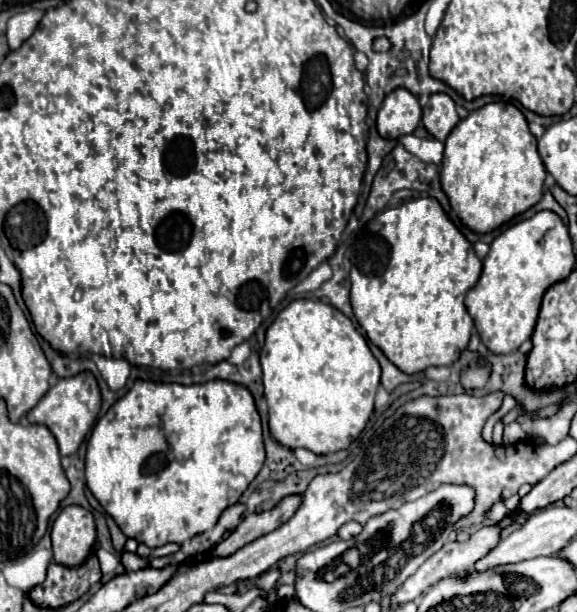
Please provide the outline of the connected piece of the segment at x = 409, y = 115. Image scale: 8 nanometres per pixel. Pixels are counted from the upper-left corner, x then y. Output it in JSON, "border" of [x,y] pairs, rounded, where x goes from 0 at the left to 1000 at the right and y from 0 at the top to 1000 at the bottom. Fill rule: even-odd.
{"border":[[[704,144],[679,147],[655,180],[655,216],[662,225],[686,229],[697,219],[714,219],[731,193],[731,173],[724,160]]]}

